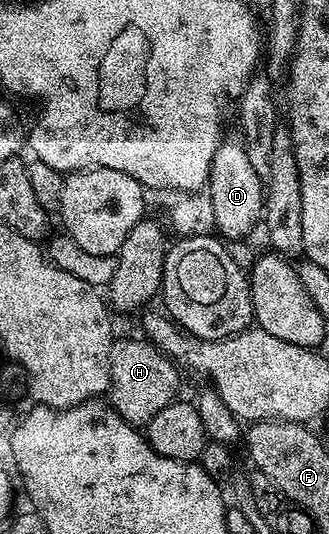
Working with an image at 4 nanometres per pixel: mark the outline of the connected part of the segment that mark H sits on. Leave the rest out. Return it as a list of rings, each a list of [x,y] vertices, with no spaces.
[[[116,338],[111,344],[109,369],[111,370],[110,406],[114,407],[115,412],[133,427],[142,428],[149,421],[153,421],[153,417],[157,417],[161,409],[176,402],[180,368],[146,338]]]

